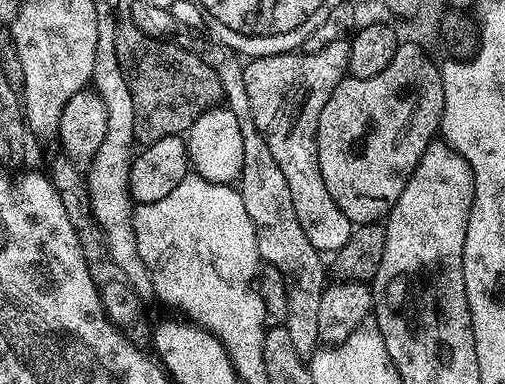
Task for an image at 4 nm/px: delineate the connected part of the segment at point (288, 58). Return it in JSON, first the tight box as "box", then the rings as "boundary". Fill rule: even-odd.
{"box":[245,46,351,252],"boundary":[[[327,46],[329,54],[290,52],[284,56],[252,59],[251,64],[245,66],[245,87],[253,106],[254,122],[270,145],[271,154],[278,161],[280,171],[287,178],[288,187],[294,196],[296,215],[307,239],[311,240],[311,244],[320,252],[335,252],[343,248],[343,244],[347,244],[351,223],[347,216],[343,216],[339,204],[331,200],[331,192],[327,192],[323,184],[323,172],[317,170],[317,114],[323,112],[325,99],[331,96],[334,85],[343,77],[345,46]]]}

